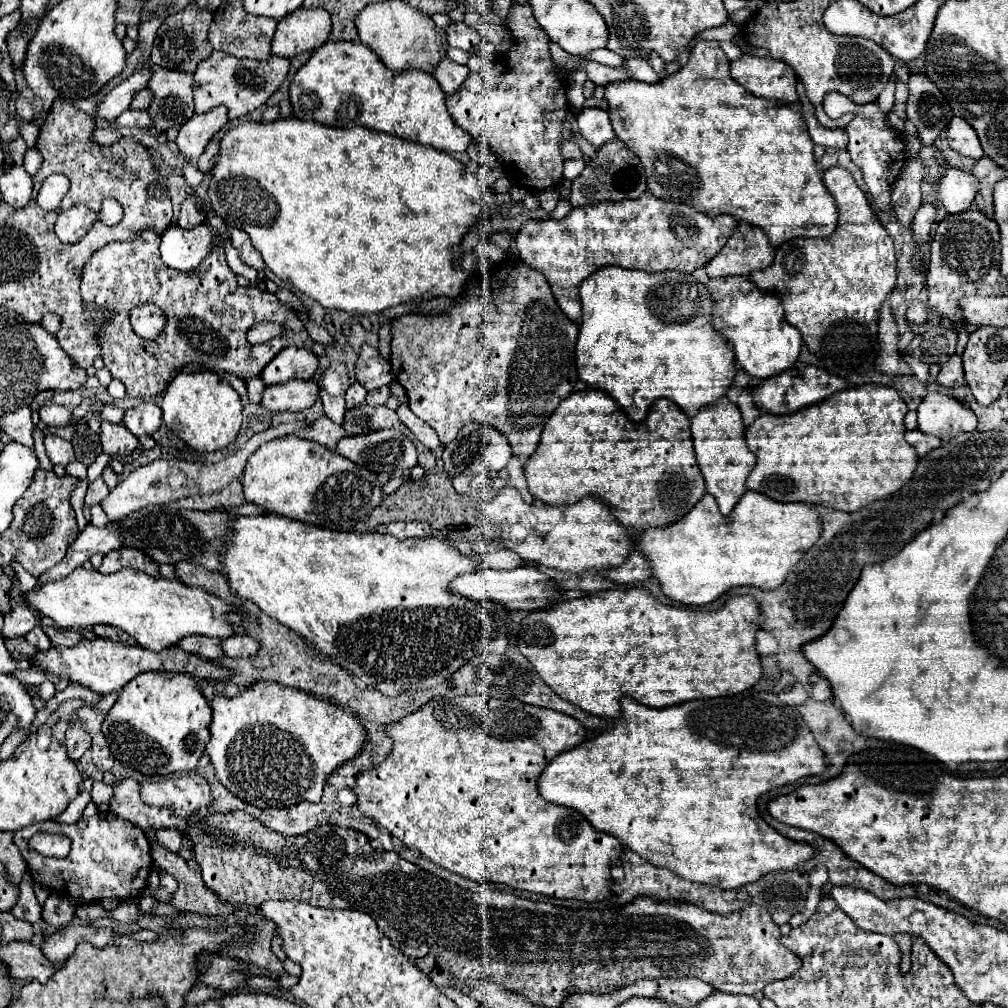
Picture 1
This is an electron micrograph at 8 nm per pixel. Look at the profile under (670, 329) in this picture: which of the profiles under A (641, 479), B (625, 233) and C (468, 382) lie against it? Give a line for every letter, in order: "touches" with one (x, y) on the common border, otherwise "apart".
A: touches (648, 409)
B: touches (620, 267)
C: touches (574, 353)

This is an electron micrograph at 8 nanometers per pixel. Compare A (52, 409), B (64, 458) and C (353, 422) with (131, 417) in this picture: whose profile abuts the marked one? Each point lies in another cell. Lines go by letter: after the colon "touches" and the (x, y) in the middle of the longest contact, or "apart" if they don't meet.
A: apart
B: apart
C: apart

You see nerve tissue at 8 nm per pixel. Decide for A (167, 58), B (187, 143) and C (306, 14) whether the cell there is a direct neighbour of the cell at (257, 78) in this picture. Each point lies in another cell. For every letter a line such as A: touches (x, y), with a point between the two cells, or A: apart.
A: touches (201, 61)
B: touches (216, 107)
C: touches (281, 56)

